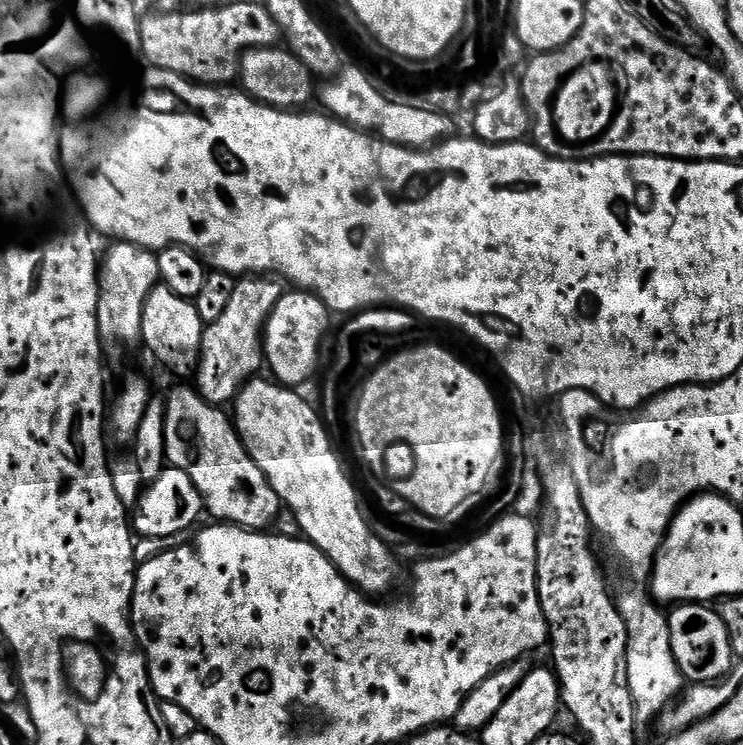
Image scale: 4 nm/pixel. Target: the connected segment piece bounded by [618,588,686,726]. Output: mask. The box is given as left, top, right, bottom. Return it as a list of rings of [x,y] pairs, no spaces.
[[[632,588],[618,596],[618,607],[622,614],[622,622],[626,622],[626,634],[628,635],[628,681],[630,682],[630,694],[636,703],[636,723],[644,726],[657,719],[660,711],[668,704],[673,703],[679,697],[686,681],[678,662],[674,662],[674,654],[670,646],[670,630],[668,629],[668,617],[665,609],[647,591],[640,588]]]

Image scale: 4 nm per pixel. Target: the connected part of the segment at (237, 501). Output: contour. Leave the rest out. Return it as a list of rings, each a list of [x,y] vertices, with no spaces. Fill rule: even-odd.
[[[180,382],[169,396],[166,396],[166,454],[168,464],[171,467],[190,474],[190,482],[198,486],[198,494],[204,500],[207,515],[212,515],[217,521],[225,524],[236,524],[240,528],[249,530],[268,530],[271,524],[279,518],[282,513],[280,495],[270,486],[266,474],[250,458],[240,433],[231,415],[228,416],[223,407],[211,404],[191,383]]]

